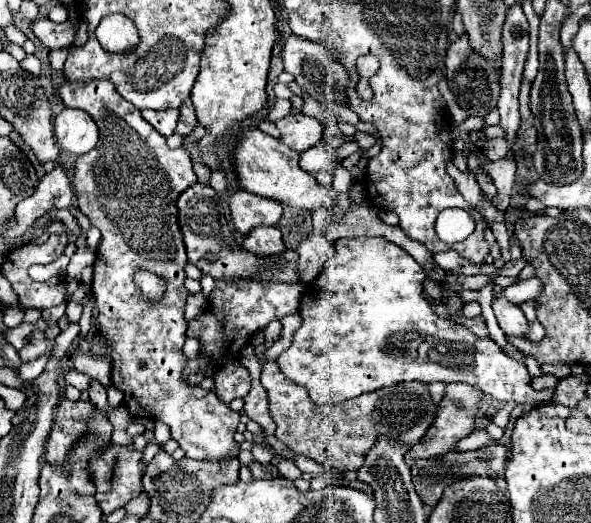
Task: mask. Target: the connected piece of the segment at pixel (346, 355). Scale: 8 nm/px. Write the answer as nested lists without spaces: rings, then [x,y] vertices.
[[[353,238],[337,240],[333,250],[333,256],[325,262],[319,276],[305,286],[299,308],[301,326],[293,334],[291,346],[277,358],[285,378],[305,386],[315,406],[325,406],[329,400],[339,404],[365,392],[375,392],[385,386],[411,380],[419,380],[423,384],[465,382],[479,386],[491,398],[513,400],[529,406],[541,406],[553,400],[553,388],[533,390],[533,378],[525,364],[509,358],[493,340],[481,340],[465,326],[433,314],[423,298],[423,280],[427,274],[403,248],[385,238]]]

